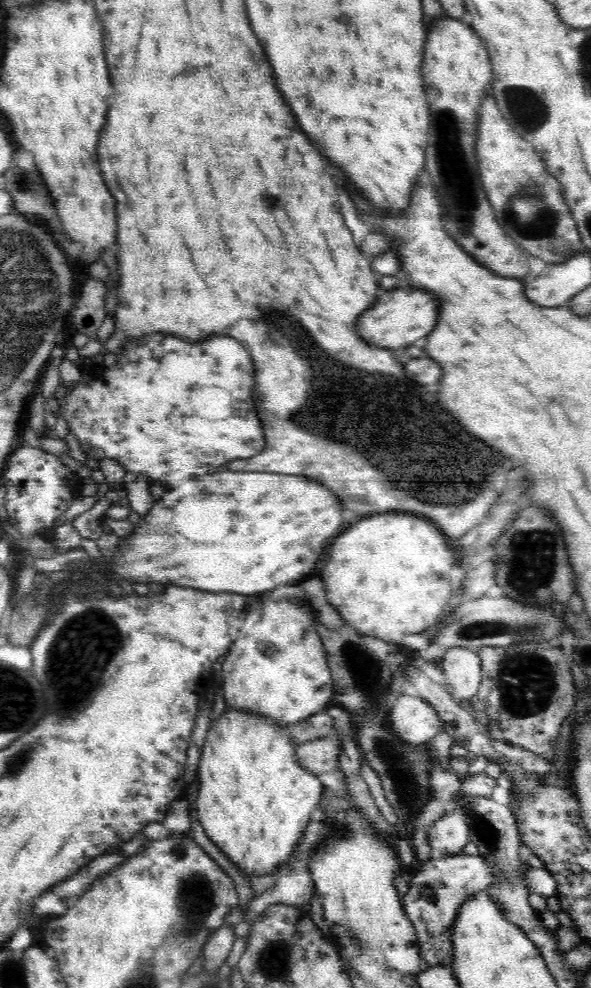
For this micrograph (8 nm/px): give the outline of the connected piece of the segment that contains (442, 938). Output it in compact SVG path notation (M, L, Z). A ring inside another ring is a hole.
M460 853L447 857L440 856L422 863L409 882L410 890L402 897L403 910L412 922L420 942L420 958L429 967L440 965L444 958L452 955L452 926L460 908L473 894L498 886L498 869L494 869L484 856L468 856Z

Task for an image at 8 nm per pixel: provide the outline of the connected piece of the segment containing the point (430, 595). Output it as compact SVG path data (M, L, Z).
M410 514L368 516L350 526L332 542L328 564L320 572L326 598L336 608L340 618L358 634L378 638L389 645L389 651L395 650L402 645L404 636L422 633L449 611L451 577L458 567L453 545L436 530L436 526L422 518Z

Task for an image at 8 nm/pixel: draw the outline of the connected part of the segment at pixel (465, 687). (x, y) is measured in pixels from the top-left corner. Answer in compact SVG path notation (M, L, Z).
M450 647L438 665L461 702L472 702L472 697L477 696L481 685L478 653L466 647Z

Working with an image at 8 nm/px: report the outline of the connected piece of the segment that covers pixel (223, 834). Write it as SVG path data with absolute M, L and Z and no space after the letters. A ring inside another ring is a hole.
M226 708L211 722L197 767L197 820L208 838L251 879L256 896L272 890L274 882L284 874L285 864L298 850L297 844L310 822L310 814L325 788L318 777L296 759L297 746L288 737L287 727L274 723L272 717Z

